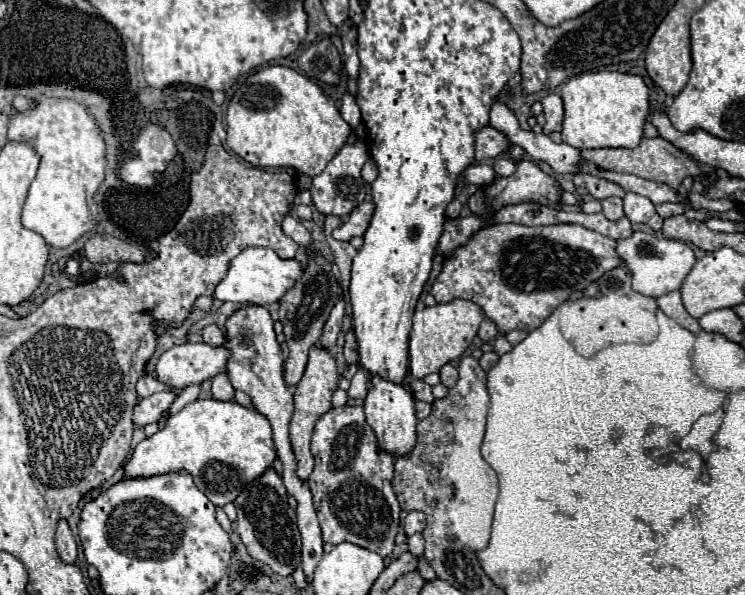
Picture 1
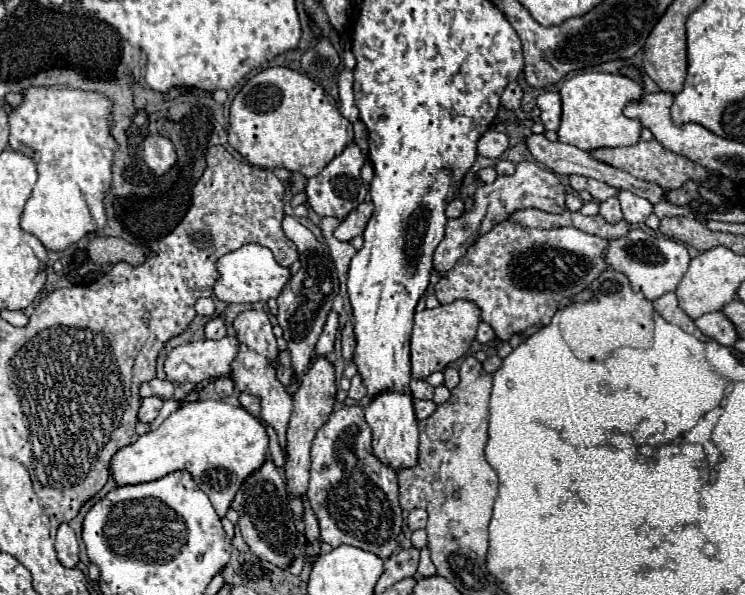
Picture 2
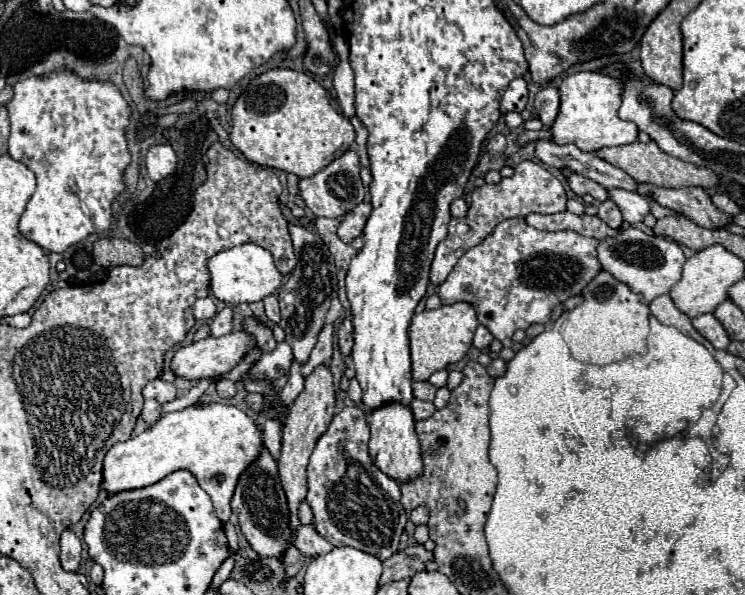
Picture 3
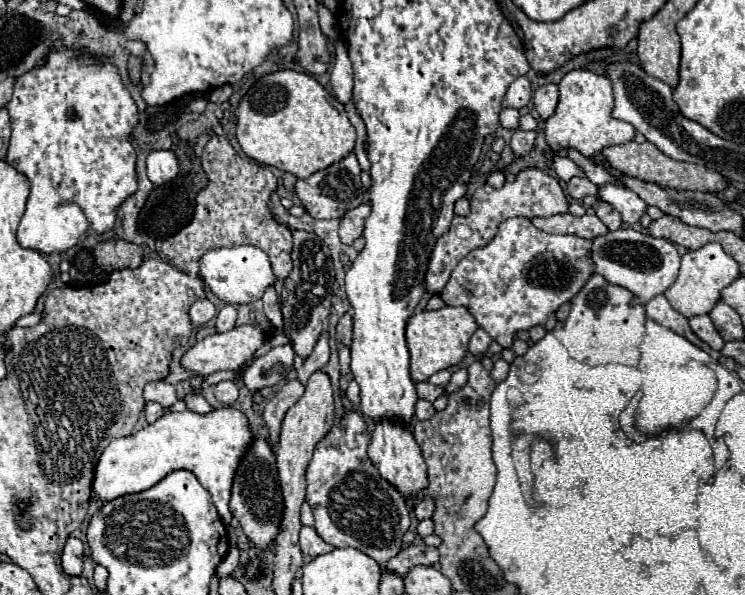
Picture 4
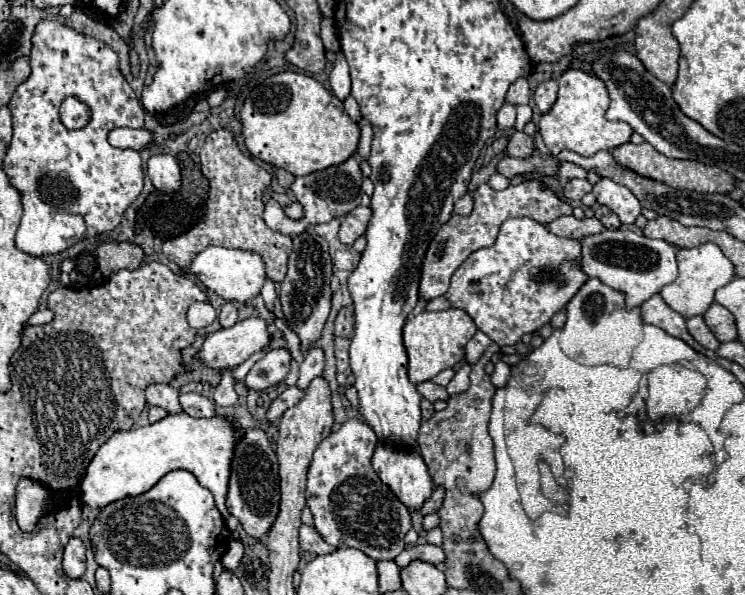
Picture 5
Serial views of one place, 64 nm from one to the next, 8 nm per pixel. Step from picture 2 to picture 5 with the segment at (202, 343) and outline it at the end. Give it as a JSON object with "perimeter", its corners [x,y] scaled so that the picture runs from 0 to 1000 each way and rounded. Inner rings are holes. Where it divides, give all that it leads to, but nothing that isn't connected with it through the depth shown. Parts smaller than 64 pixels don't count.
{"perimeter":[[[336,531],[330,538],[319,538],[311,551],[295,551],[279,561],[268,602],[277,615],[301,622],[306,615],[325,612],[360,575],[360,545],[346,531]]]}

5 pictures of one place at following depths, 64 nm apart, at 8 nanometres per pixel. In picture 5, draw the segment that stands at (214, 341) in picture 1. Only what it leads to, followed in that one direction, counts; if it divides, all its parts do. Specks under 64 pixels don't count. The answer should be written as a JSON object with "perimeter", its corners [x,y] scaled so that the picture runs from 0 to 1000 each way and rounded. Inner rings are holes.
{"perimeter":[[[303,508],[301,514],[298,514],[298,524],[295,524],[295,545],[298,545],[298,551],[306,551],[306,548],[311,548],[311,545],[317,545],[317,538],[319,538],[319,521],[317,521],[317,514],[311,511],[311,508]]]}

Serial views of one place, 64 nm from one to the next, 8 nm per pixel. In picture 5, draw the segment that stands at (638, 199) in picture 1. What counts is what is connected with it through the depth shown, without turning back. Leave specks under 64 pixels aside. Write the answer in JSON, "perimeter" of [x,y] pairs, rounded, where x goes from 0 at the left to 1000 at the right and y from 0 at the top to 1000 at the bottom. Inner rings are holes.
{"perimeter":[[[816,299],[803,303],[795,313],[795,326],[800,339],[808,346],[816,346],[832,366],[835,376],[851,376],[854,363],[859,360],[859,339],[854,336],[854,329],[843,316]]]}

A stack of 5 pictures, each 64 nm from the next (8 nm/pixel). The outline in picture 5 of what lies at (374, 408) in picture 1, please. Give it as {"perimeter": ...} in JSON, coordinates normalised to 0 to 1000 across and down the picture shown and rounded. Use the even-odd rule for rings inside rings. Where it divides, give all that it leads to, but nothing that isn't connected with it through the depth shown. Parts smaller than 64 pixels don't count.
{"perimeter":[[[507,746],[499,787],[550,861],[564,861],[564,847],[580,834],[580,800],[558,756],[540,760]]]}

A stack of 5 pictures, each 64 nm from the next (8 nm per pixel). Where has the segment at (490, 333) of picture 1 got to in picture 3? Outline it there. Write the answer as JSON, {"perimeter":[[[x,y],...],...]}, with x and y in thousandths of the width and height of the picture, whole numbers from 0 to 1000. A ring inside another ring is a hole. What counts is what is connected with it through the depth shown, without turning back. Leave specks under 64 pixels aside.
{"perimeter":[[[642,548],[639,558],[636,558],[636,575],[634,575],[634,578],[636,578],[636,585],[642,585],[642,588],[652,588],[660,571],[663,571],[663,565],[660,565],[650,548]]]}

